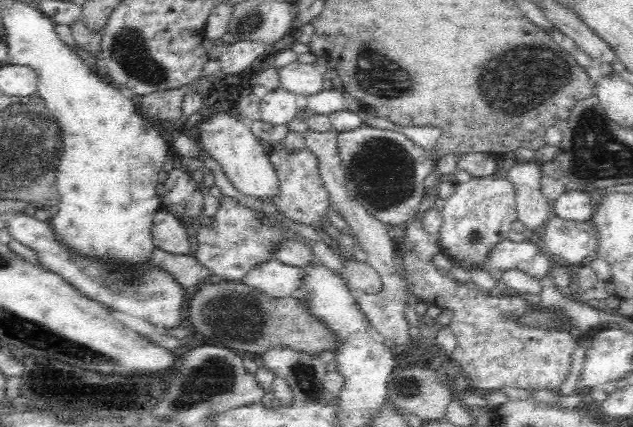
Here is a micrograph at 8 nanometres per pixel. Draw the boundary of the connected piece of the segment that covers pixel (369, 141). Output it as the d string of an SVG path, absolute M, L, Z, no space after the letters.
M364 124L337 136L336 153L344 169L347 192L375 219L404 228L417 216L427 191L423 181L435 167L436 158L417 147L404 132Z

